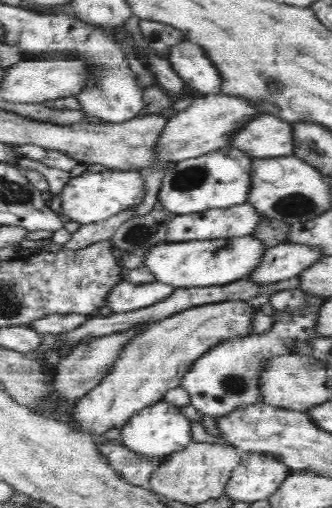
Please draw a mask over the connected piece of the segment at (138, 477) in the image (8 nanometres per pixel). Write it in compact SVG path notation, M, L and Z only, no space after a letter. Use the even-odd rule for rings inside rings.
M122 444L100 445L100 450L111 459L112 467L115 467L128 483L145 487L151 473L169 457L168 454L146 455Z

